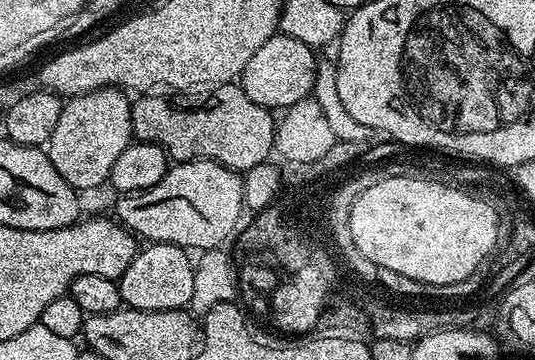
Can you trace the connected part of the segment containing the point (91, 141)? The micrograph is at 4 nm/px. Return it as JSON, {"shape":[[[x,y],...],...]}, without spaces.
{"shape":[[[118,88],[77,94],[64,101],[61,120],[57,120],[57,128],[53,128],[53,136],[45,149],[53,160],[53,168],[61,172],[76,192],[108,185],[117,156],[133,141],[131,103],[132,99]]]}

